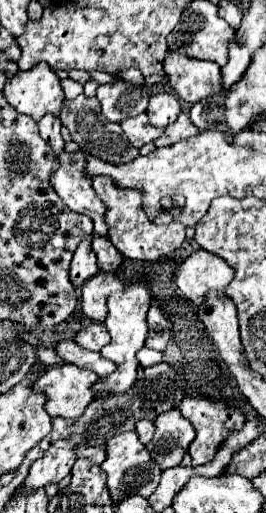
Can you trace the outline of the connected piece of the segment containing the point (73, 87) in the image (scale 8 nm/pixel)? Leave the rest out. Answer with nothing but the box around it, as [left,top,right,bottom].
[62,78,84,100]

